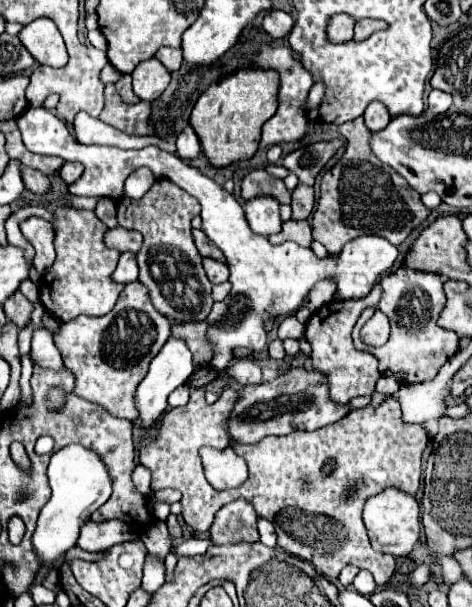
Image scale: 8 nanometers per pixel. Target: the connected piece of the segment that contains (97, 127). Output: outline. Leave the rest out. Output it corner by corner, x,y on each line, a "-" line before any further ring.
78,112
74,122
74,136
80,144
108,144
116,148
142,148
146,144
158,144
162,148
168,148
164,140
156,140
152,136
130,136
124,134
112,126
106,126
98,118
88,116
86,112

